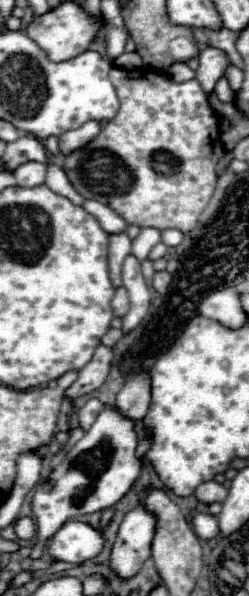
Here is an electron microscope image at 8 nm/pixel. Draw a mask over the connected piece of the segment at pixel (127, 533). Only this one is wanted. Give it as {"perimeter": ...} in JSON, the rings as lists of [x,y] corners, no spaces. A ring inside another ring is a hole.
{"perimeter":[[[143,504],[135,506],[123,518],[117,540],[113,546],[113,570],[121,578],[131,578],[141,570],[143,562],[151,556],[151,542],[155,536],[157,518]]]}

